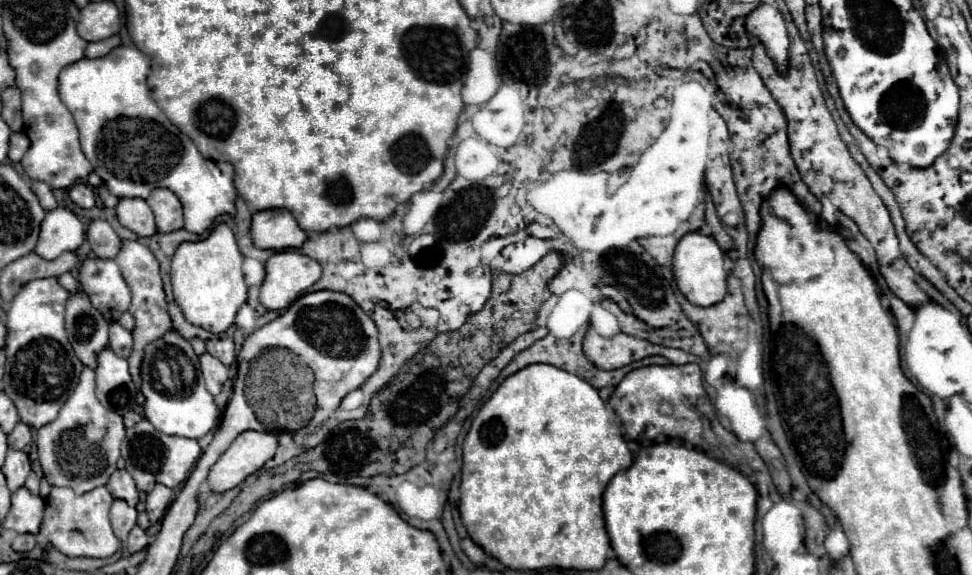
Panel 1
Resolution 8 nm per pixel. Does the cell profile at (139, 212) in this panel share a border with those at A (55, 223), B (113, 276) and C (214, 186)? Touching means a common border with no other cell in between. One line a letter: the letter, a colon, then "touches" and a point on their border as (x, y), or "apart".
A: apart
B: apart
C: touches (133, 197)

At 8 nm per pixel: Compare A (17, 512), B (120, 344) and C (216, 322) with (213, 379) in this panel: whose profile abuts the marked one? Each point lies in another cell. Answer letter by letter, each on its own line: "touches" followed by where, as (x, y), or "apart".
A: apart
B: apart
C: apart

